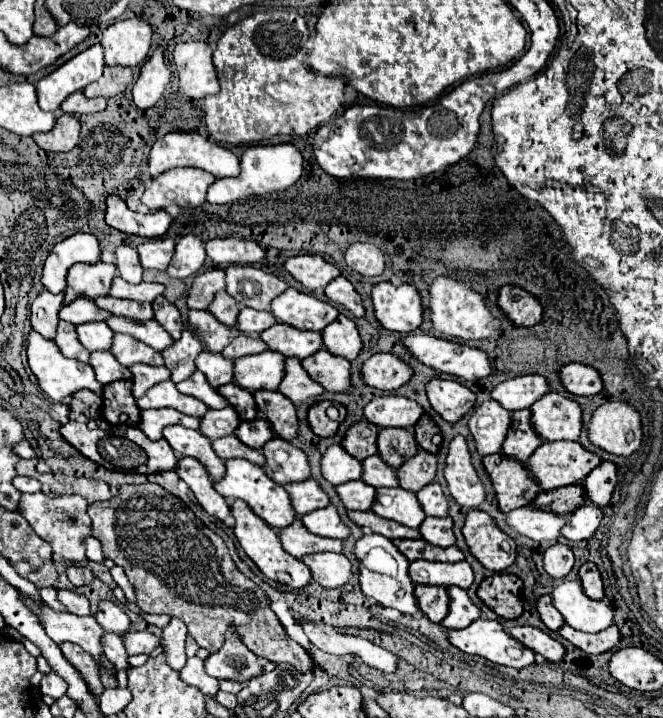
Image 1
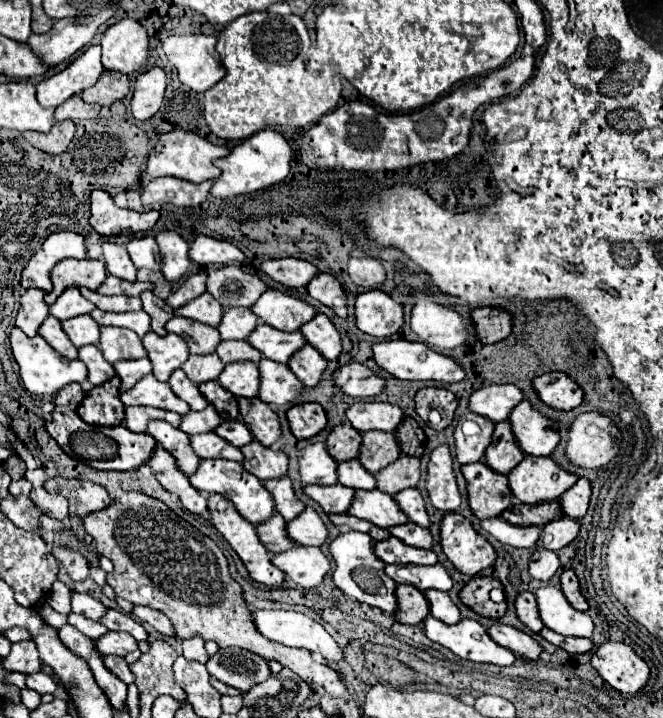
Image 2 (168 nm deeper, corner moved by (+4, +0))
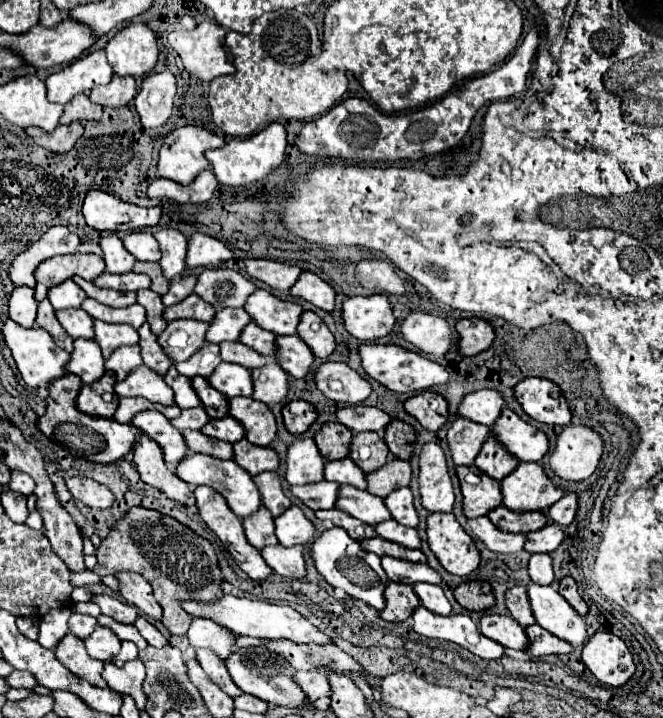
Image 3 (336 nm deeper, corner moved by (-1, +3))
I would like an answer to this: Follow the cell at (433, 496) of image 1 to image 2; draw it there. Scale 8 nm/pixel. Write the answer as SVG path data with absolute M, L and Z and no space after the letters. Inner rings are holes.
M405 488L399 494L395 494L395 500L399 504L399 508L409 516L411 522L427 528L431 524L429 514L425 510L425 500L419 488Z

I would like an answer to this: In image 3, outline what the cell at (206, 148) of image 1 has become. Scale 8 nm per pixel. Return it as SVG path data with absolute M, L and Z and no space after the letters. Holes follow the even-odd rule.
M194 125L174 129L160 149L158 175L180 185L188 185L194 177L210 169L208 159L204 157L206 149L218 149L224 145L224 139Z

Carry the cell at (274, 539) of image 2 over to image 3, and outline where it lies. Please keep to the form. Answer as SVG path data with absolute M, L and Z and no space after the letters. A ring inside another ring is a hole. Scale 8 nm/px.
M260 507L256 513L244 517L242 527L244 527L244 535L248 543L256 549L278 543L278 539L274 537L274 521L266 507Z

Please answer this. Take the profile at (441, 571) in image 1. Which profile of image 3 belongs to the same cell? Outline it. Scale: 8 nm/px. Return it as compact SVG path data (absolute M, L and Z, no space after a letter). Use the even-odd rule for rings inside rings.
M382 557L382 569L386 571L390 581L404 583L404 585L414 585L418 581L434 583L434 585L442 583L440 575L428 563L410 563L404 559Z

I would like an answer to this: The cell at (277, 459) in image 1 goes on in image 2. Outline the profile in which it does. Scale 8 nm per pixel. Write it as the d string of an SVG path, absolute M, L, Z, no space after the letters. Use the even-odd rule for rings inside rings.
M257 440L249 442L247 446L243 446L241 452L245 454L243 466L245 466L251 474L255 474L259 480L269 480L269 478L283 478L283 476L287 476L289 456L287 456L285 452L267 448L267 446L259 444Z

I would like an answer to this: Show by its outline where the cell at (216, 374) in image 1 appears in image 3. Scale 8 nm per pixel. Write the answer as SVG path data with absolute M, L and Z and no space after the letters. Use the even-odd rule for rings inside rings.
M208 343L202 349L198 349L190 359L186 359L182 363L176 363L174 367L184 377L194 377L194 375L208 377L214 371L214 367L218 367L220 363L222 363L222 359L220 359L220 347Z

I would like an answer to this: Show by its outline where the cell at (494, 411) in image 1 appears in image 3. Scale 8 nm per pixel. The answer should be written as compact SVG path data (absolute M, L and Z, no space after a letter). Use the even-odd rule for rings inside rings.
M462 417L454 419L448 429L448 447L452 451L454 465L474 465L474 459L488 439L490 429L484 425L474 425Z

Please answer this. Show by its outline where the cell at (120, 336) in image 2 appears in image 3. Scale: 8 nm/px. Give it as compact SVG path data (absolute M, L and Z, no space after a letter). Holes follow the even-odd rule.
M94 321L94 341L100 345L102 355L110 357L120 345L138 343L138 333L130 325L112 325L104 321Z

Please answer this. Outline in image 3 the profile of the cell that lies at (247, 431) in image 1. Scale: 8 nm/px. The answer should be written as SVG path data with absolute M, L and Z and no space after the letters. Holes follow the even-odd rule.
M232 417L210 419L200 431L204 435L212 437L212 439L222 439L222 441L228 441L228 443L234 443L234 441L238 441L238 439L244 437L242 425L238 425L238 421L234 421Z

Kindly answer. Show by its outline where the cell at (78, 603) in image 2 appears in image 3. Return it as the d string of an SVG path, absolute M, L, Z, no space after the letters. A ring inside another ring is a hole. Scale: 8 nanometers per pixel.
M96 595L92 601L100 605L102 615L108 615L108 617L112 617L112 619L118 621L118 623L132 625L134 619L138 617L138 611L136 611L132 605L128 605L128 603L124 603L124 601L118 601L116 597L110 597L110 595Z

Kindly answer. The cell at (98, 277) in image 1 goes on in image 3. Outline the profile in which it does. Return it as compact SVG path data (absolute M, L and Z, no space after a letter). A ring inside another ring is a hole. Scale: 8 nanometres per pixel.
M60 255L42 261L36 271L36 287L34 287L34 299L42 301L46 299L46 293L50 287L60 285L60 281L66 281L74 275L84 277L86 281L94 281L94 277L102 275L104 261L98 255Z

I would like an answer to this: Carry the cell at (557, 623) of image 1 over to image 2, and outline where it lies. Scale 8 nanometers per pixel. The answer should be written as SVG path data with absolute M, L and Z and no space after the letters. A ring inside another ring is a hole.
M523 592L517 596L515 600L515 608L517 608L517 616L519 620L529 626L529 630L533 632L541 632L543 630L543 620L539 618L539 612L537 612L537 598L533 592Z

